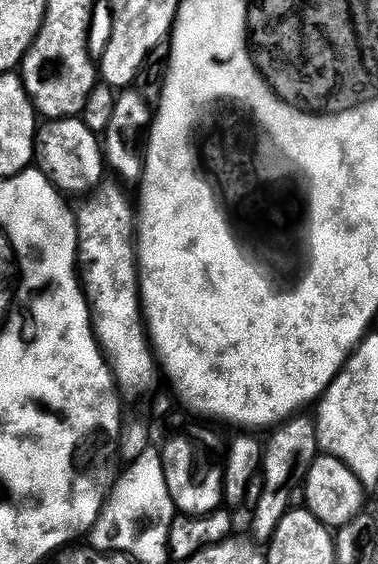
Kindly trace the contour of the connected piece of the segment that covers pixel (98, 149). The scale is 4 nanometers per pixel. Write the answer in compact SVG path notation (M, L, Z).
M82 118L52 119L44 122L35 136L35 159L48 179L64 193L90 193L104 180L105 147L100 136L83 123Z

